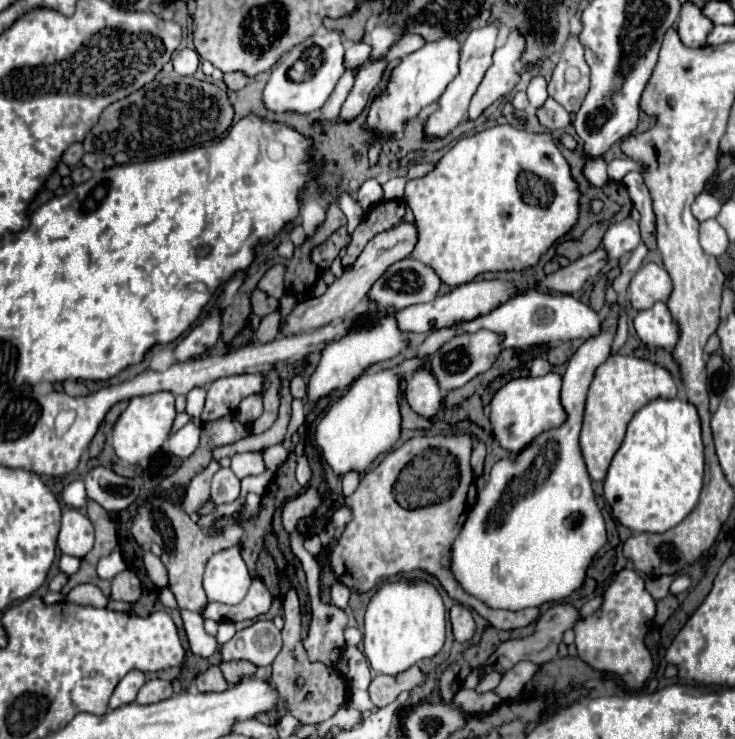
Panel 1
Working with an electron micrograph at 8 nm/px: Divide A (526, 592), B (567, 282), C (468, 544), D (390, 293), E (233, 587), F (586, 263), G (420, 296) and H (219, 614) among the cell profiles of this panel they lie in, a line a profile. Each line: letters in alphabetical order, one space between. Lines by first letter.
A C
B F
D G
E
H

